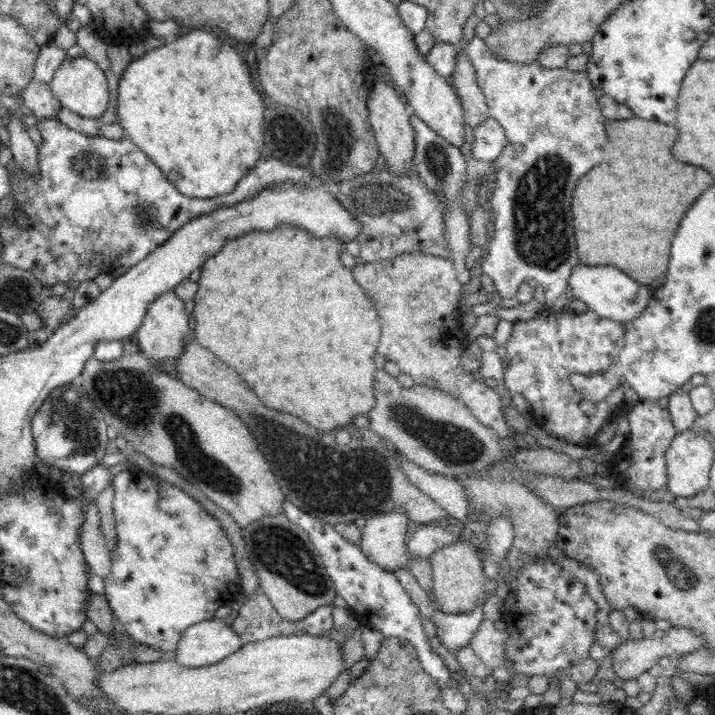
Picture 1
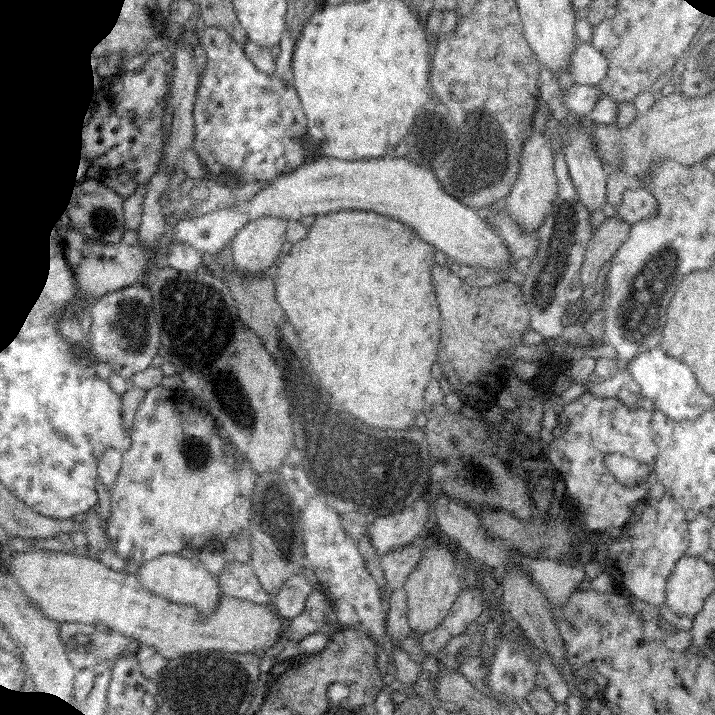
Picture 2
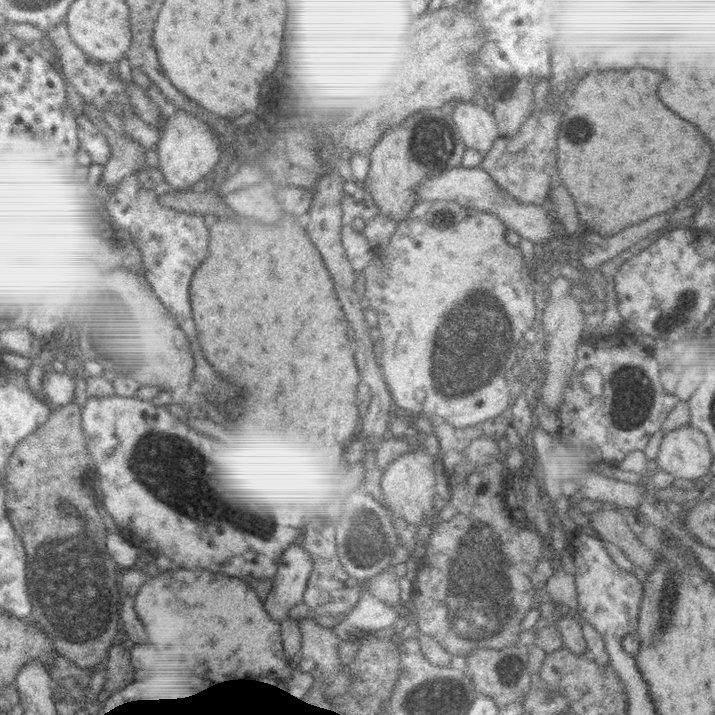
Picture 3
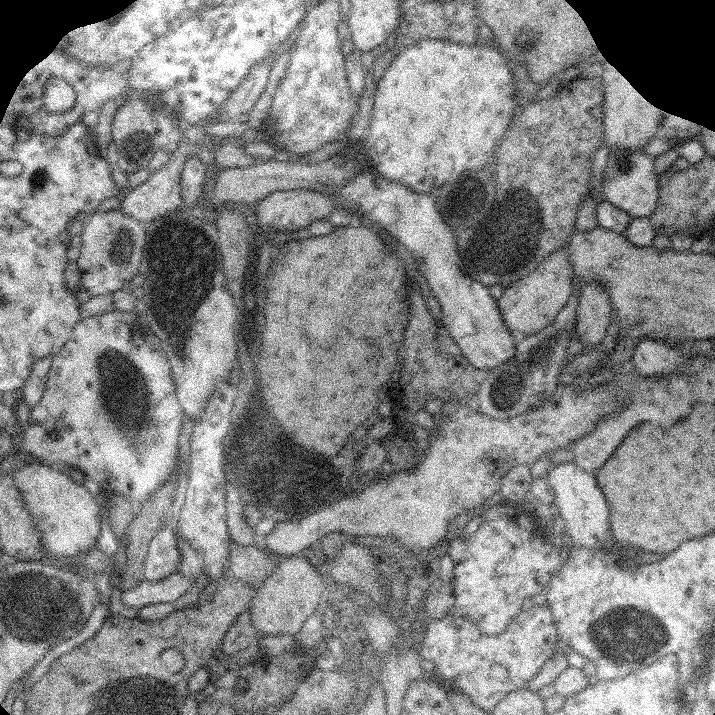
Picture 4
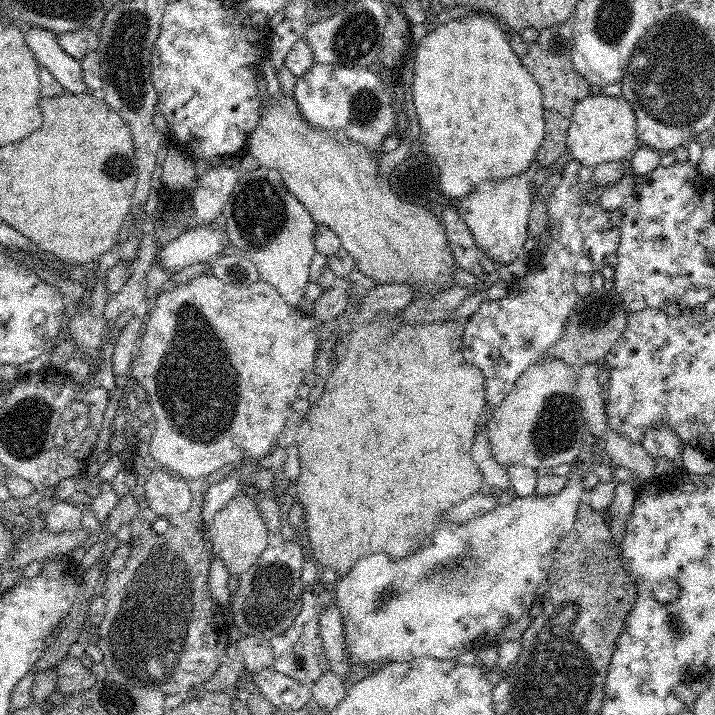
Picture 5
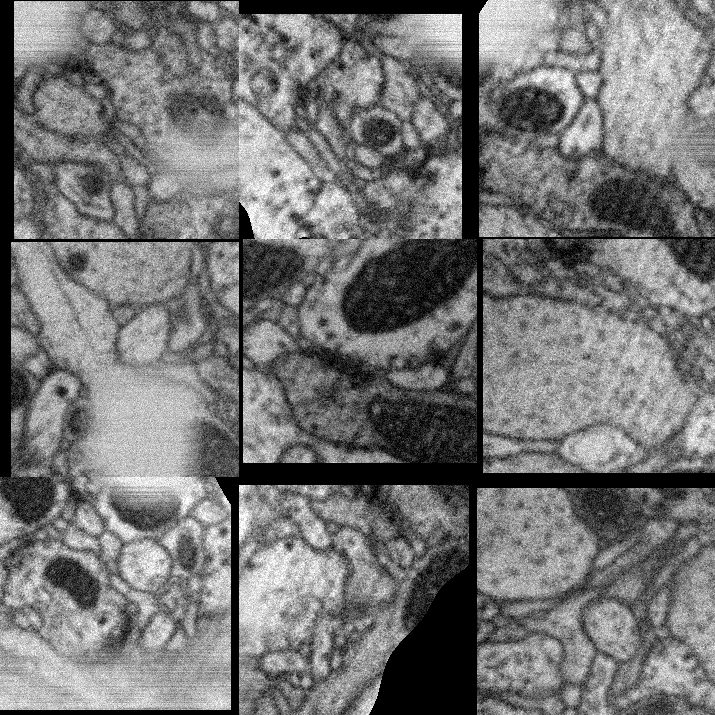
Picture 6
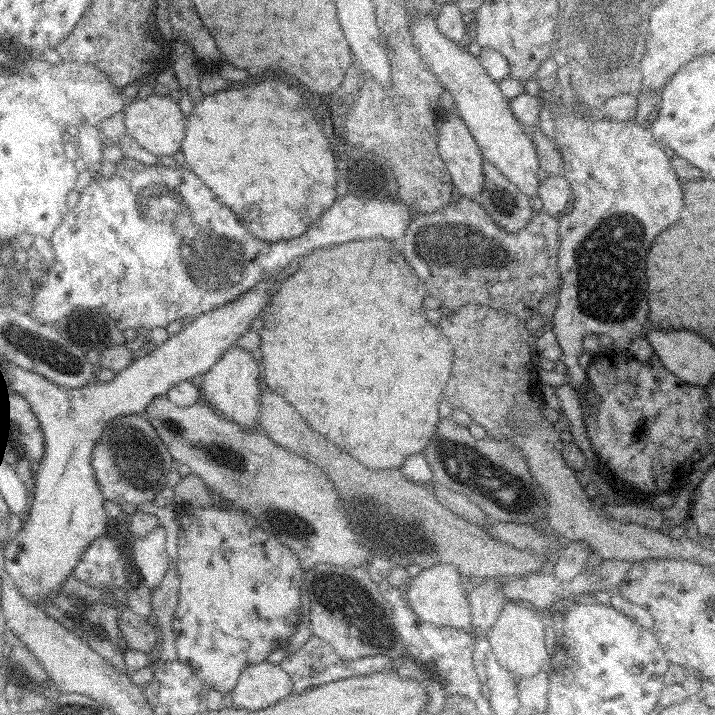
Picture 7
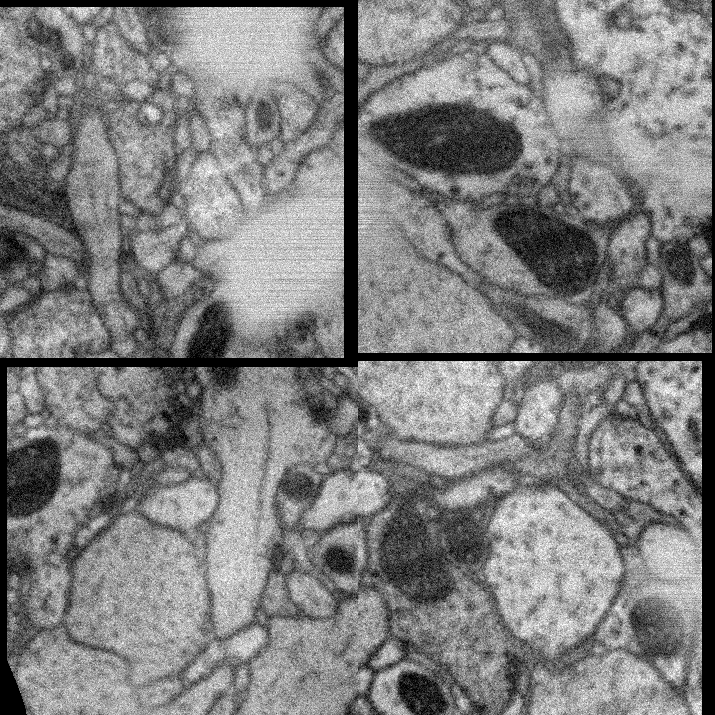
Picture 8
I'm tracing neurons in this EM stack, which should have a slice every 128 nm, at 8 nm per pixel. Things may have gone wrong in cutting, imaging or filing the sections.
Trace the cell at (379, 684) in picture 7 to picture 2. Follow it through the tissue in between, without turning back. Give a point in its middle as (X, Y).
(73, 588)

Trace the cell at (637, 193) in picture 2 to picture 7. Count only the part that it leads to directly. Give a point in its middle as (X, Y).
(555, 194)

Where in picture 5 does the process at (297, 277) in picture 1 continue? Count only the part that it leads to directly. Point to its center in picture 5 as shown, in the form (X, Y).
(388, 450)

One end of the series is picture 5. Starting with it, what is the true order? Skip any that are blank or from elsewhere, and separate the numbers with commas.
5, 3, 6, 8, 4, 2, 1, 7

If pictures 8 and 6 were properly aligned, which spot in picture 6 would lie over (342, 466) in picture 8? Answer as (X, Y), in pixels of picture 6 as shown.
(56, 463)

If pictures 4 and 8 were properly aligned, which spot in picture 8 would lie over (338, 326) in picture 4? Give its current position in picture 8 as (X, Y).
(418, 370)

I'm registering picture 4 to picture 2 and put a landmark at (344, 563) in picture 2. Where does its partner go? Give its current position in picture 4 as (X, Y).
(215, 547)

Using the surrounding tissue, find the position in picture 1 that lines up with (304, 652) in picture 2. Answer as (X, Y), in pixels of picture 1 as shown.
(357, 669)

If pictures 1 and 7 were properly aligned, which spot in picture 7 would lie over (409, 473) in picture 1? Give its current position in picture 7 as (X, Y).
(474, 522)

